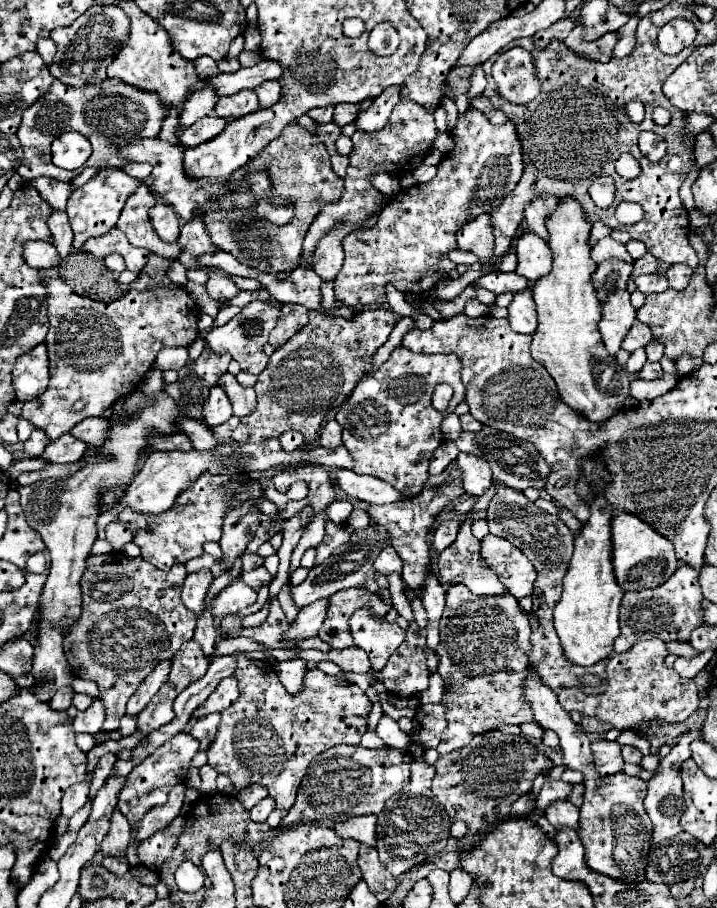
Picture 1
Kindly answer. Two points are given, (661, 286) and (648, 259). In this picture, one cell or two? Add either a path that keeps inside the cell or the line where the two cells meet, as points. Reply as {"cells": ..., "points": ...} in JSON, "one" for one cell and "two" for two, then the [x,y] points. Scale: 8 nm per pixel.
{"cells":"two","points":[[636,289],[635,280],[637,279],[637,276],[654,274],[660,271]]}

